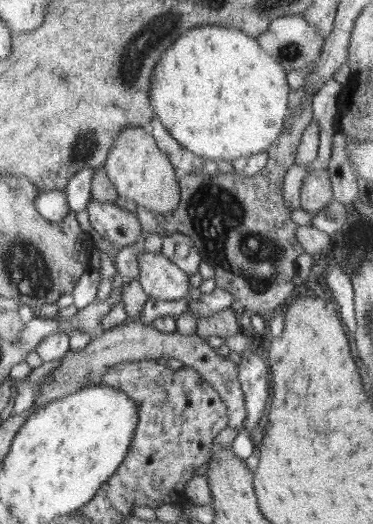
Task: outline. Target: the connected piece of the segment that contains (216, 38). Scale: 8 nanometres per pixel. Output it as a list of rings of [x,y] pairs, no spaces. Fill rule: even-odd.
[[[212,25],[190,28],[164,50],[164,56],[160,56],[152,69],[150,104],[155,118],[185,149],[198,157],[234,161],[267,151],[279,138],[289,112],[286,75],[280,63],[259,46],[256,38],[236,28]]]

